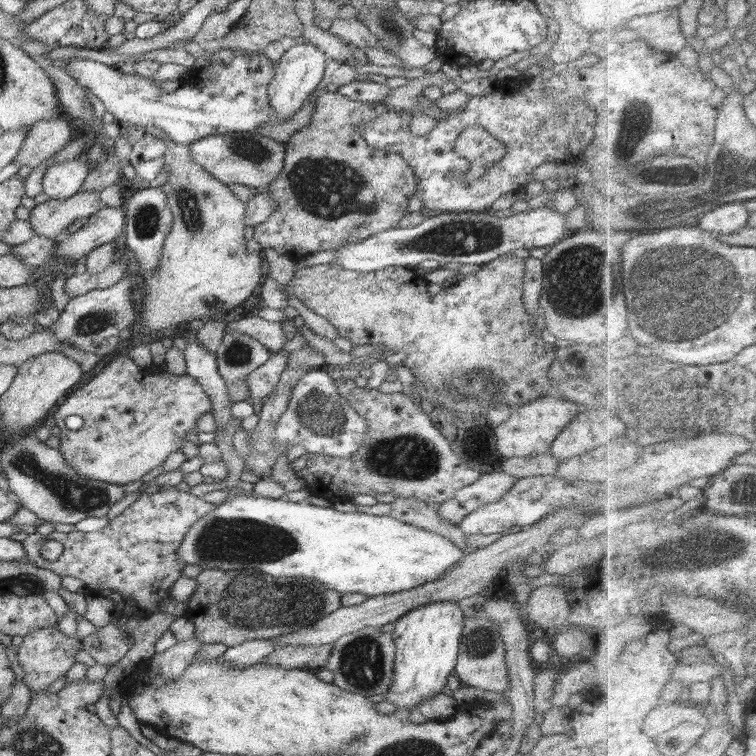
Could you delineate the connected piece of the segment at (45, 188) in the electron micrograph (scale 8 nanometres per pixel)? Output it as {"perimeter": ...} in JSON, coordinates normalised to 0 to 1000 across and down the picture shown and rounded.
{"perimeter":[[[107,205],[95,212],[71,216],[63,221],[56,237],[56,255],[66,265],[87,265],[98,261],[108,249],[120,218]]]}

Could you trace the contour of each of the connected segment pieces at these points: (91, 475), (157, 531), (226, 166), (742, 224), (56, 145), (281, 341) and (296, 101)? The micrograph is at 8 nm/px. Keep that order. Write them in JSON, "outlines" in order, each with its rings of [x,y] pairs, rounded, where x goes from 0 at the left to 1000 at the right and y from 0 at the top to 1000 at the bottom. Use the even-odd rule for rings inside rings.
{"outlines":[[[[169,470],[156,471],[148,474],[147,479],[138,485],[138,488],[123,499],[119,505],[114,505],[111,511],[103,513],[101,519],[95,519],[82,537],[77,537],[77,542],[70,549],[71,558],[79,567],[79,593],[77,597],[82,599],[82,604],[87,607],[87,612],[93,612],[95,620],[101,620],[103,628],[114,631],[116,635],[130,635],[132,638],[143,638],[146,640],[167,642],[172,638],[180,638],[185,635],[190,628],[198,627],[201,622],[213,616],[225,601],[230,598],[239,597],[243,585],[246,585],[246,577],[251,571],[259,571],[259,556],[267,550],[267,548],[278,548],[280,545],[280,533],[278,533],[278,526],[272,522],[270,513],[259,504],[258,500],[249,497],[249,495],[225,495],[220,489],[213,489],[213,484],[200,484],[200,485],[185,485],[183,484]],[[90,550],[106,550],[111,554],[111,563],[106,569],[90,569],[86,563],[86,556]]],[[[229,646],[192,652],[171,668],[153,685],[131,704],[82,704],[70,702],[63,709],[46,705],[28,709],[37,745],[50,751],[69,754],[77,762],[97,762],[104,765],[127,787],[146,794],[153,800],[152,819],[140,828],[130,828],[127,837],[108,845],[110,860],[127,877],[142,882],[153,880],[164,870],[176,853],[176,844],[156,828],[161,813],[190,815],[210,810],[210,804],[225,796],[225,776],[238,765],[239,754],[246,749],[234,738],[234,728],[251,701],[265,685],[270,685],[286,668],[275,665],[250,651]],[[63,714],[74,714],[83,720],[85,728],[73,742],[63,742],[53,734],[54,722]]],[[[302,173],[290,179],[275,179],[249,192],[253,210],[287,235],[296,245],[316,243],[340,251],[354,251],[354,246],[372,229],[376,220],[376,192],[357,181],[323,173]]],[[[976,266],[952,272],[929,288],[929,302],[946,310],[971,310],[989,300],[992,278]]],[[[86,152],[73,153],[69,159],[52,159],[36,172],[32,188],[17,214],[26,220],[48,222],[65,206],[73,206],[95,185],[95,172]]],[[[341,414],[303,426],[298,431],[298,439],[303,439],[303,437],[327,442],[331,447],[345,452],[360,468],[368,467],[381,451],[373,437],[372,426],[349,423]]],[[[411,57],[393,58],[386,61],[370,83],[361,89],[361,104],[354,112],[354,135],[361,151],[366,156],[374,156],[370,161],[386,157],[388,153],[406,135],[415,118],[427,106],[434,77]]]]}

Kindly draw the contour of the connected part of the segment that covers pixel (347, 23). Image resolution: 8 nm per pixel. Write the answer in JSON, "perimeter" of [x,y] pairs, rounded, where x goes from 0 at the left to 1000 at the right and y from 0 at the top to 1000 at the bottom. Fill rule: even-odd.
{"perimeter":[[[471,22],[463,25],[444,24],[431,36],[435,36],[434,42],[437,45],[447,46],[447,50],[476,65],[503,63],[504,58],[501,53],[497,53],[497,46],[493,46],[488,37]]]}

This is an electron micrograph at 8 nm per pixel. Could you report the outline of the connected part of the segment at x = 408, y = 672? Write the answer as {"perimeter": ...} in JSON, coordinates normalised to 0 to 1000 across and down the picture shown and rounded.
{"perimeter":[[[579,795],[548,803],[524,820],[517,836],[524,856],[521,897],[508,926],[526,935],[519,946],[537,948],[546,934],[553,934],[556,927],[577,923],[591,907],[590,897],[598,892],[604,877],[616,819],[603,795]]]}

